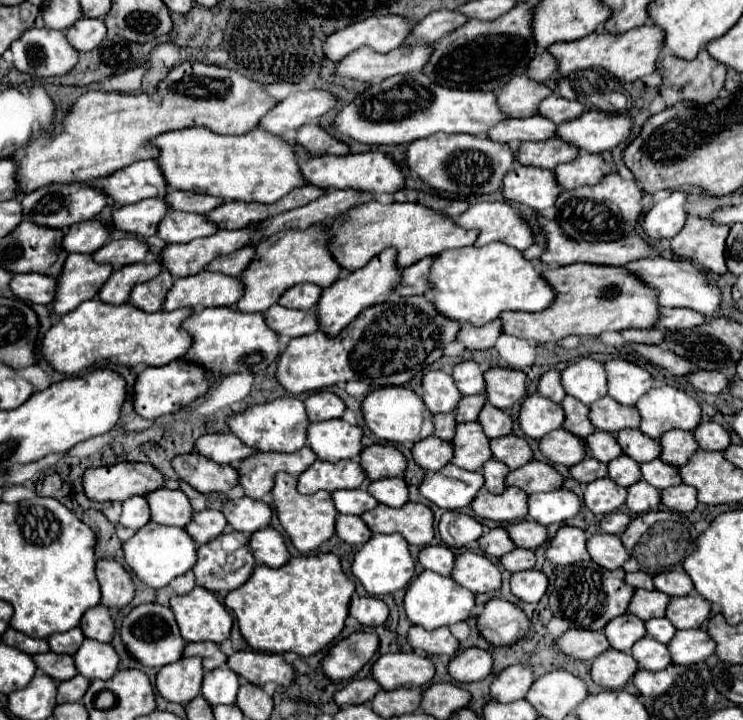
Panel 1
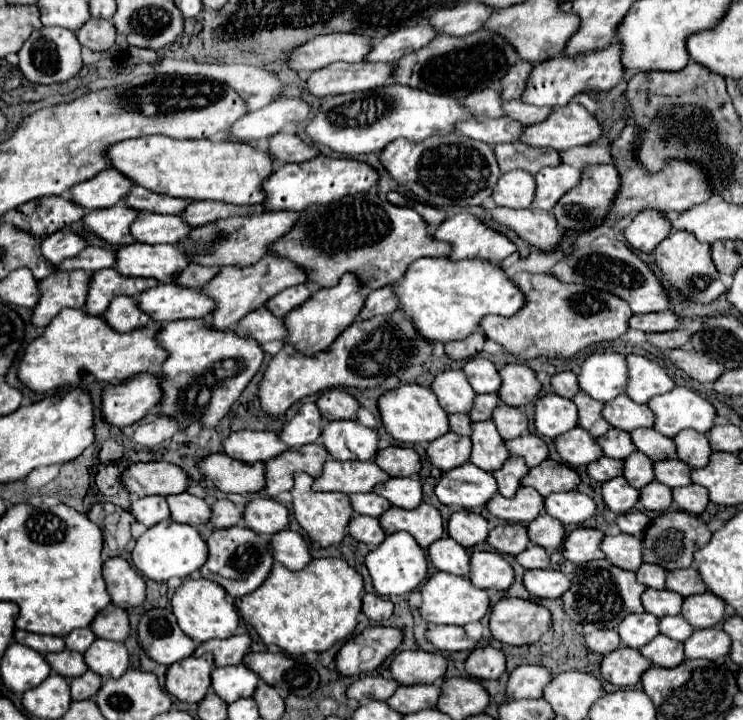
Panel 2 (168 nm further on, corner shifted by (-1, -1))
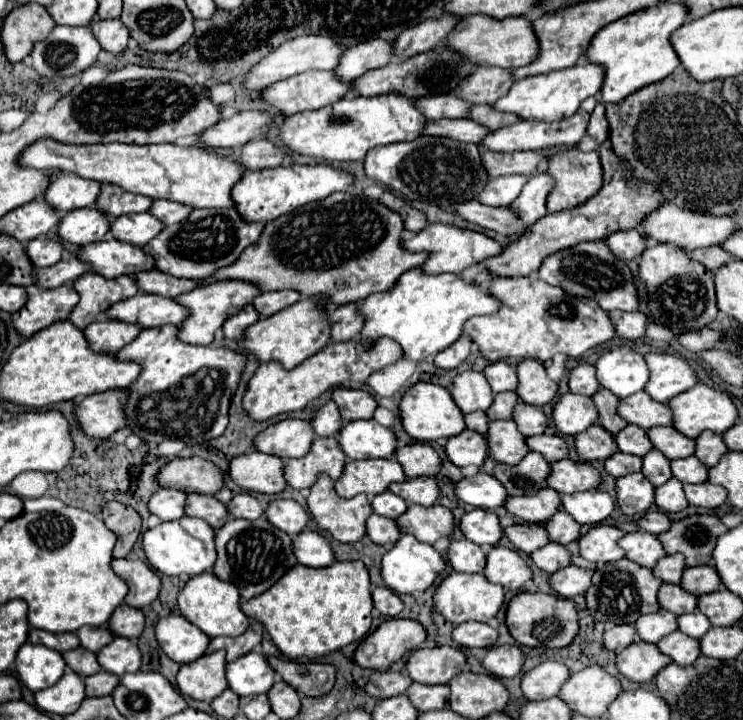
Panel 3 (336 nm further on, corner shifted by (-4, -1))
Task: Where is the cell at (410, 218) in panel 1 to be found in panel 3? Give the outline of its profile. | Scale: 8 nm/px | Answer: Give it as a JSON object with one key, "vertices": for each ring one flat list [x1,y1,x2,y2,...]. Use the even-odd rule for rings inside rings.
{"vertices":[[334,192,320,202,310,202,306,206,300,206,298,210,284,214,282,218,276,218,270,224,266,224,258,242,248,246,240,254,238,262,218,270,212,278,202,282,214,282,220,278,240,278,246,282,256,282,258,286,262,286,264,292,290,288,308,298,316,294,324,294,324,298,328,298,330,304,334,302,334,306,362,302,362,298,368,298,370,294,384,292,390,286,394,286,394,282,406,270,414,266,422,266,430,256,428,252,406,250,400,238,402,230,404,230,402,216,382,206,378,200,370,200,362,192]]}

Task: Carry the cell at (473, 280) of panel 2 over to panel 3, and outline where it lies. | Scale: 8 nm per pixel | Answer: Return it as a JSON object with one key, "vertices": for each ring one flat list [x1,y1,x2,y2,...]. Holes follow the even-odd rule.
{"vertices":[[418,266,404,272,390,290,370,294,360,304,360,312,366,316,360,338,366,346,372,346,372,342,380,336,394,338,402,346,404,358,424,360,454,344,462,336,468,318,496,314,498,310,498,298,494,298,488,290,482,290,478,284,464,280,458,274,426,274]]}

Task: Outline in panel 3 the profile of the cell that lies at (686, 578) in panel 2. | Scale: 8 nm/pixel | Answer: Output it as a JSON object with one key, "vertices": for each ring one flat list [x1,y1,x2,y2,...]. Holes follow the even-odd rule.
{"vertices":[[694,566,694,568,686,568,682,572,680,586,694,596,702,596,702,594,718,590,720,578,712,566]]}

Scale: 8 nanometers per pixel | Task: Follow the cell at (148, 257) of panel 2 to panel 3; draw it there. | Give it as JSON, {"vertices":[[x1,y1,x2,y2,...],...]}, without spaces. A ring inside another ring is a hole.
{"vertices":[[116,238,82,246,78,258,90,262,92,270,104,278,134,276,142,270,156,268,154,258,150,258,150,254,146,254,140,246]]}

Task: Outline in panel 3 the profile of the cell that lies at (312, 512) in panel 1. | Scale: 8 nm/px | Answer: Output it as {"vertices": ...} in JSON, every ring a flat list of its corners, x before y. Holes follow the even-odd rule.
{"vertices":[[318,474,316,482,310,486,310,494,308,494,306,502,308,502,308,510,314,516,314,520,318,522,318,526,322,530,330,532,334,540,338,540,338,542,358,542,366,534,366,518,372,514,372,506,370,506,370,512,368,512,368,498,364,494,358,494,350,500,338,498,334,494,334,482,326,474]]}

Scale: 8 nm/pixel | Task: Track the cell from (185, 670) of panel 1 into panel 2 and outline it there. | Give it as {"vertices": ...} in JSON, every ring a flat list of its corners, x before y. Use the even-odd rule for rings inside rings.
{"vertices":[[203,654,201,658,189,656,181,662,175,662,169,670,167,670,167,692,177,696,183,702,201,702,211,686,211,668,213,668,213,654]]}

